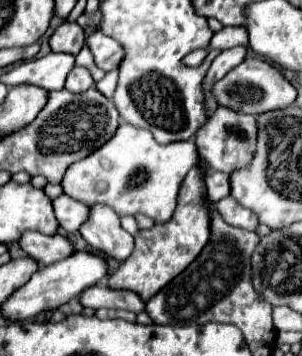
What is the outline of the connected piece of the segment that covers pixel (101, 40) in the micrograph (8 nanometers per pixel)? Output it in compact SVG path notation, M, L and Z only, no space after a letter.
M93 31L87 37L87 47L91 49L95 63L105 71L111 71L121 63L123 47L119 43L115 43L115 39L111 39L109 35L105 35L101 31Z

